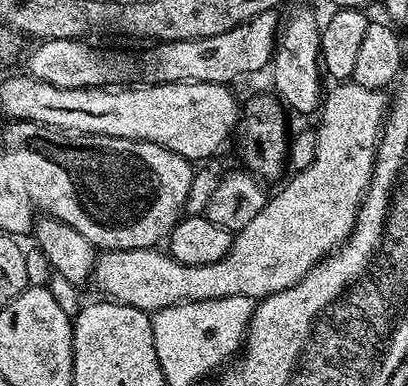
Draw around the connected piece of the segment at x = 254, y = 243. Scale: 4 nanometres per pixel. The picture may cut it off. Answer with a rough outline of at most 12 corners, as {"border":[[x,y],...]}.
{"border":[[326,90],[317,151],[217,263],[95,258],[104,298],[152,315],[285,291],[353,231],[389,108]]}

